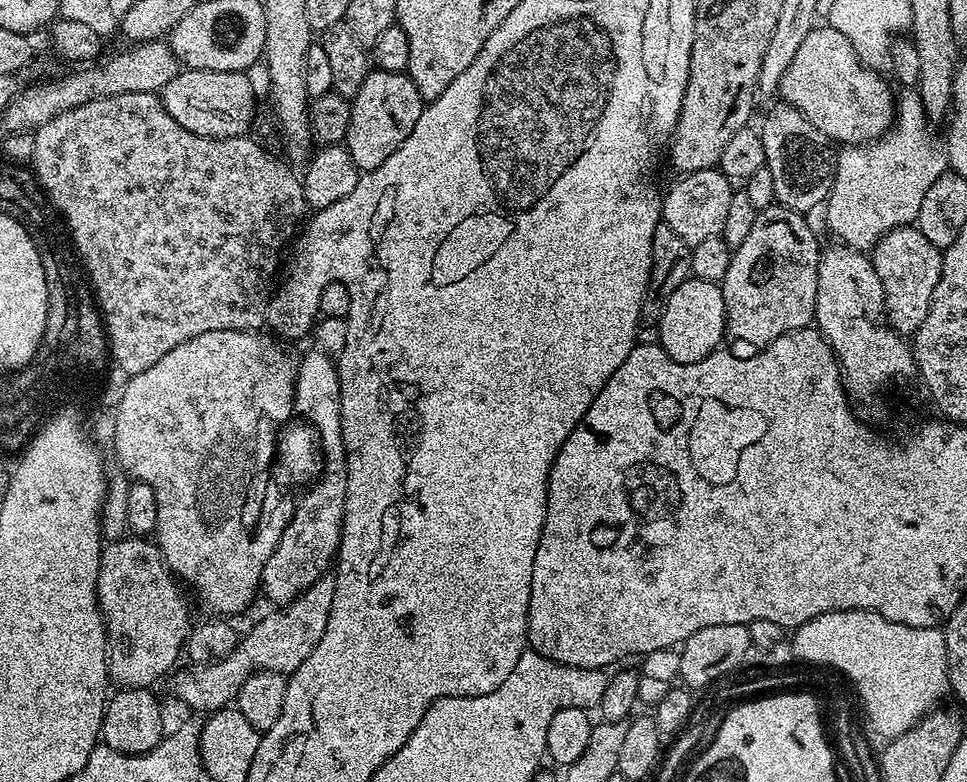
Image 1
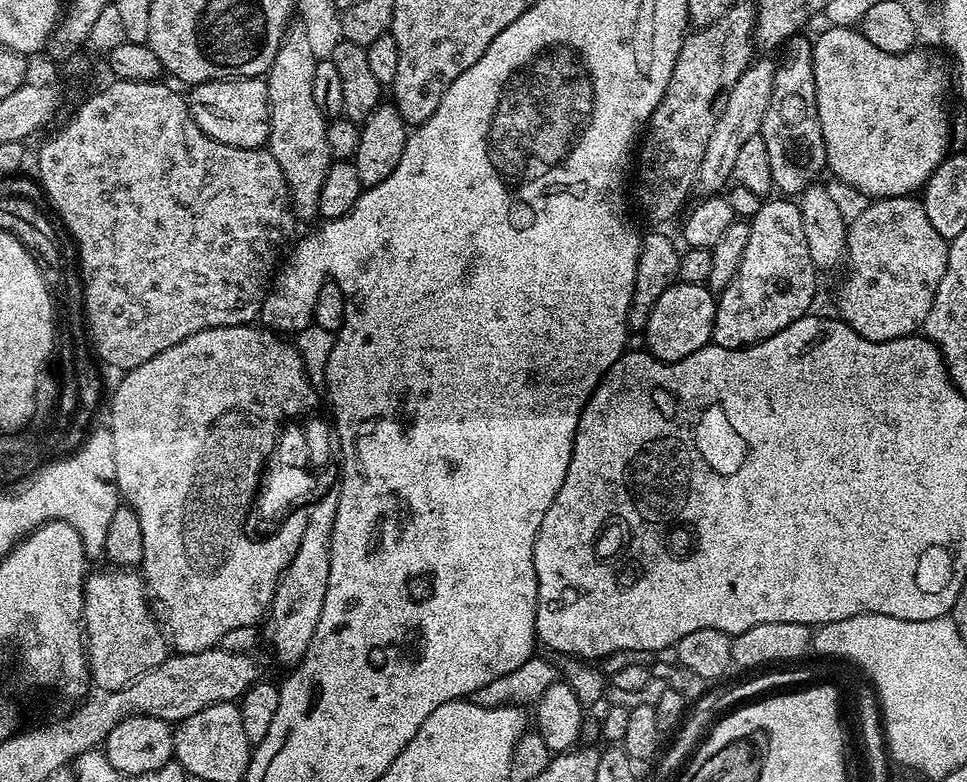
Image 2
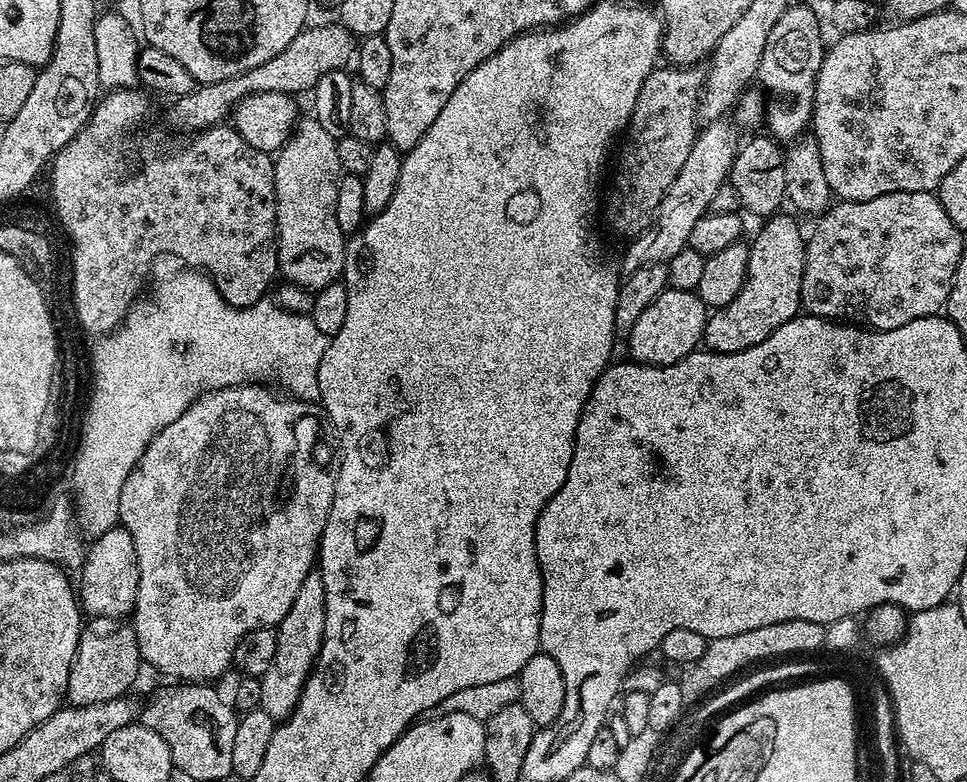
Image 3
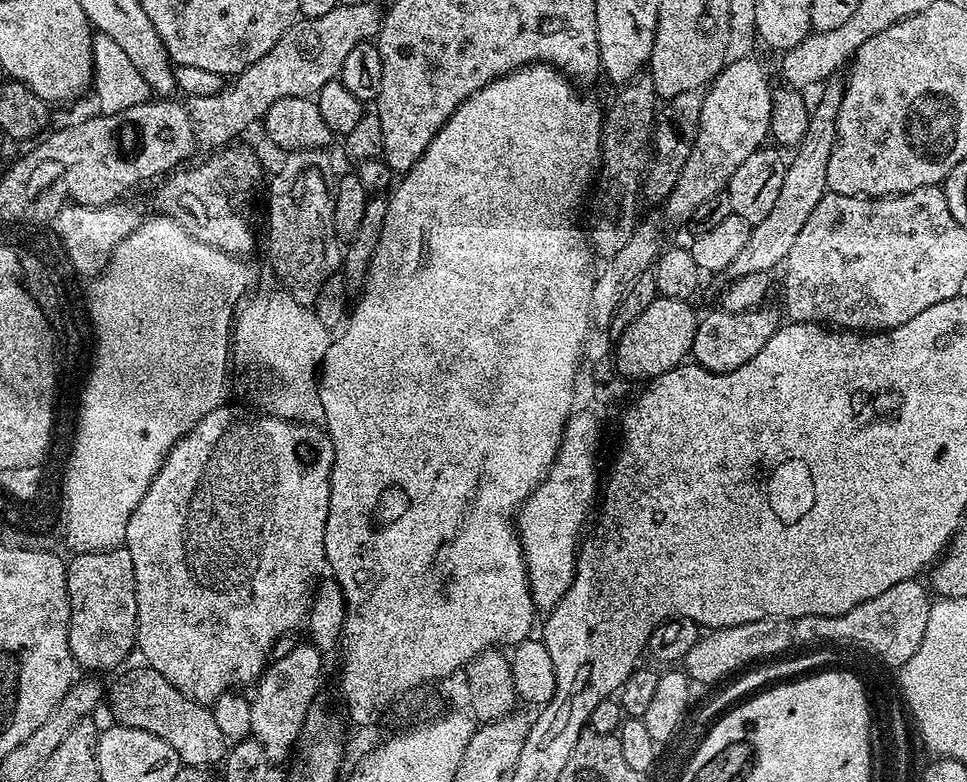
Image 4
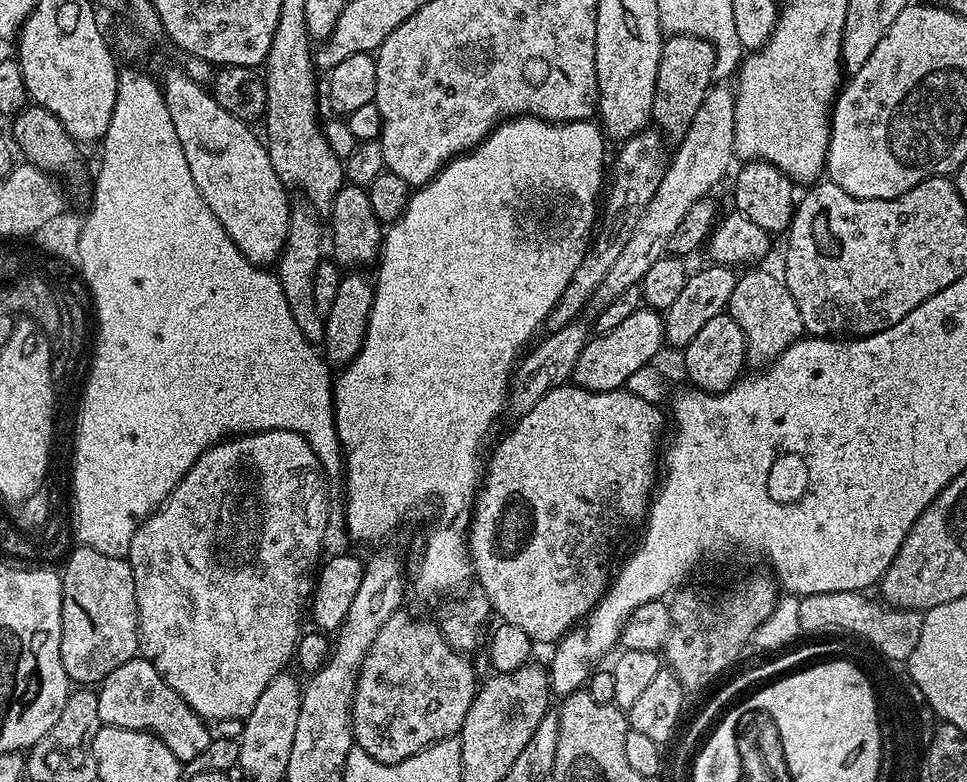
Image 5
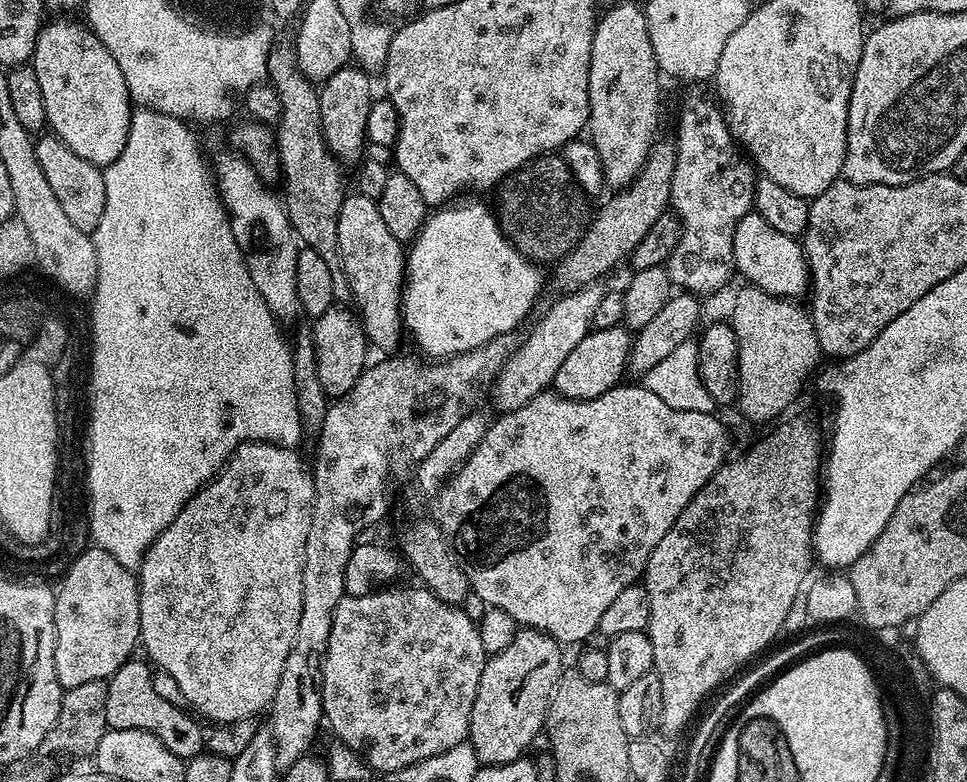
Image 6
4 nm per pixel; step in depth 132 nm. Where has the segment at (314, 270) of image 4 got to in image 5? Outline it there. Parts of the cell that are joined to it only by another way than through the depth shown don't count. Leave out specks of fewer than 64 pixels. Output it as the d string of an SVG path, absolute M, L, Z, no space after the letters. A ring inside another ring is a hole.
M293 207L289 211L286 242L274 272L280 278L282 294L286 294L286 303L290 306L290 314L294 314L294 322L298 322L298 330L302 330L308 340L320 342L324 339L324 318L318 314L318 306L314 306L314 270L318 270L322 259L320 224L316 221L317 213L311 207L303 207Z

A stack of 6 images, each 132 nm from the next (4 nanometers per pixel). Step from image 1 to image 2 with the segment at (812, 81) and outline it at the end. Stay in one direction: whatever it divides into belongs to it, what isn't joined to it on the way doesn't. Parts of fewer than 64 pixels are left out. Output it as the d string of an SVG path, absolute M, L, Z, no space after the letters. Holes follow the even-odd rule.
M835 26L825 27L825 32L820 37L815 37L812 45L812 64L814 86L817 98L817 122L821 128L821 138L825 144L825 158L827 171L832 171L842 183L856 192L861 192L867 198L885 200L888 196L907 196L923 189L928 183L930 174L940 165L945 156L949 155L948 148L948 80L950 84L950 68L943 64L937 54L932 50L913 50L902 54L886 54L886 50L878 50L874 42L870 42L855 27L838 28Z

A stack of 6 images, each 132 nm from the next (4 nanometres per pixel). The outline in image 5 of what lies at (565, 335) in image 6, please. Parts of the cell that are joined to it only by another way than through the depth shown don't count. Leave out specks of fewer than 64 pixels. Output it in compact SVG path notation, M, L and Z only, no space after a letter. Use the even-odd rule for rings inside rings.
M728 86L709 88L702 106L698 106L698 114L694 114L694 122L690 122L690 130L675 145L676 153L671 153L668 169L662 174L662 182L658 182L658 190L654 190L654 198L646 206L642 218L638 218L638 226L634 226L634 234L630 234L630 242L618 254L614 266L606 270L606 276L598 286L595 299L600 302L612 300L622 290L635 288L640 280L668 252L670 237L674 230L682 226L683 216L689 212L700 199L707 197L720 184L720 179L728 172L734 161L734 102L736 93Z

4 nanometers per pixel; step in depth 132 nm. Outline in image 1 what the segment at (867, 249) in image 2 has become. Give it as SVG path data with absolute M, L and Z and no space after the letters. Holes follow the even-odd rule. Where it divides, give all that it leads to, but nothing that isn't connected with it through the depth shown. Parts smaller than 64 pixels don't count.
M905 226L887 232L871 249L870 259L884 287L884 310L888 323L895 332L915 334L918 326L926 322L930 298L942 274L944 257L941 249L936 248L919 228Z

